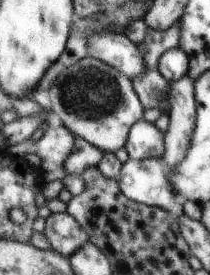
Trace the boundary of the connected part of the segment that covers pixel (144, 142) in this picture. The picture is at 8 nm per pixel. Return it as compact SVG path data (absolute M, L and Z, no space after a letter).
M142 119L130 130L124 147L130 159L162 159L165 152L164 136L154 123Z

